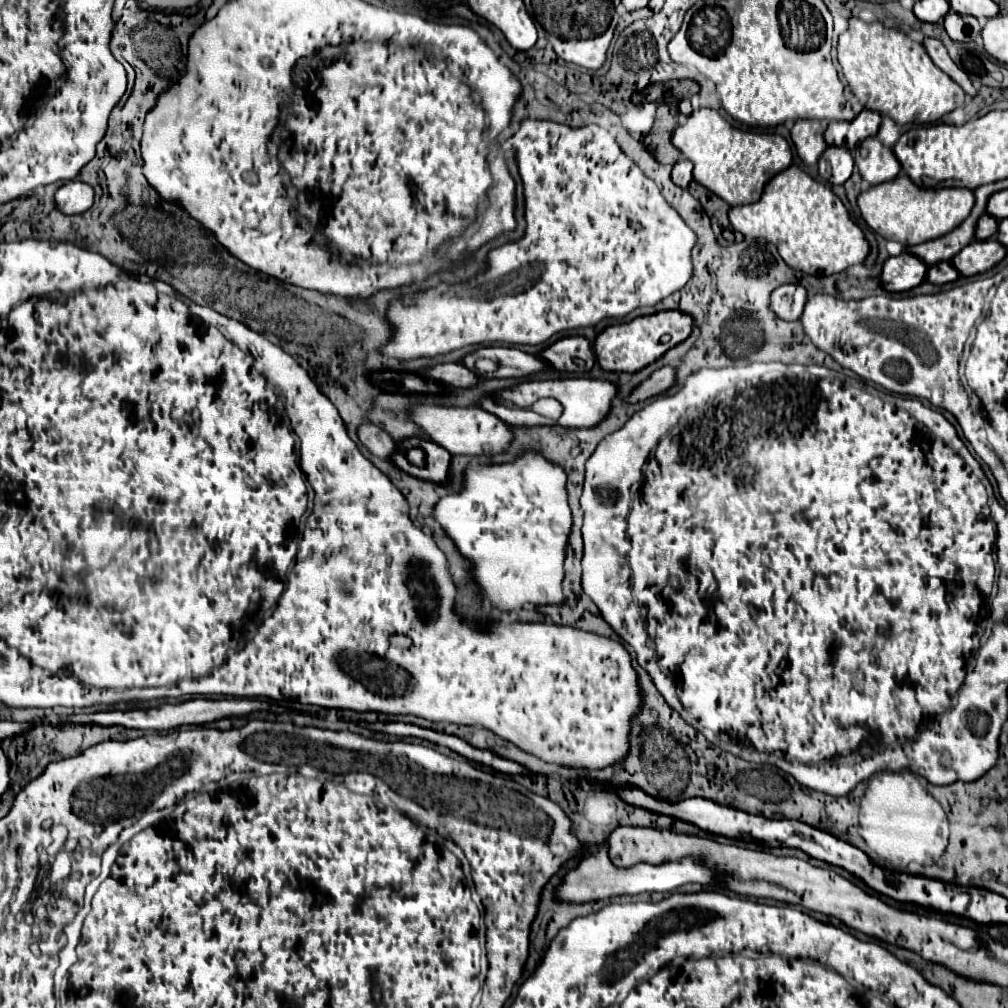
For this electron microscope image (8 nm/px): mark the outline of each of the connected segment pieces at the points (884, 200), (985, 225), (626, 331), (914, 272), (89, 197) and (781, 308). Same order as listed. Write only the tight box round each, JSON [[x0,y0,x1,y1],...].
[[857,175,975,245],[977,215,999,239],[595,311,693,373],[881,251,927,293],[55,181,95,215],[771,285,807,321]]

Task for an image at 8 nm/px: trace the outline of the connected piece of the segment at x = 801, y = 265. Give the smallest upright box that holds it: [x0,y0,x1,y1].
[729,165,869,275]

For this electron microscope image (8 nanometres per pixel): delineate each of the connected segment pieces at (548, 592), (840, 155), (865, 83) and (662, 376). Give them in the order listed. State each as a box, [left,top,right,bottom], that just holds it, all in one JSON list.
[[435,451,571,611],[819,147,854,185],[837,19,967,125],[629,365,677,403]]

